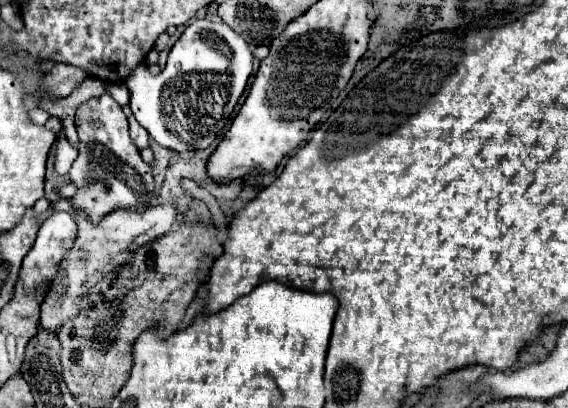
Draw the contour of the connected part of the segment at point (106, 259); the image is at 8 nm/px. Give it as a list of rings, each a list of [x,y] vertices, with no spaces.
[[[173,204],[151,206],[141,214],[139,212],[117,210],[117,212],[109,214],[99,226],[93,226],[91,222],[87,222],[85,218],[79,216],[77,218],[79,234],[77,234],[75,246],[67,252],[67,258],[63,260],[63,268],[61,268],[61,272],[67,276],[65,296],[63,296],[63,300],[59,300],[61,292],[51,290],[51,294],[47,296],[47,300],[41,306],[41,328],[45,332],[57,334],[59,328],[67,320],[71,320],[71,318],[75,318],[79,314],[79,302],[81,302],[81,298],[85,298],[89,288],[93,288],[109,272],[113,272],[119,266],[131,262],[137,248],[141,248],[143,244],[149,244],[151,240],[167,234],[169,228],[175,222],[175,216],[177,216],[177,210],[175,210]]]

